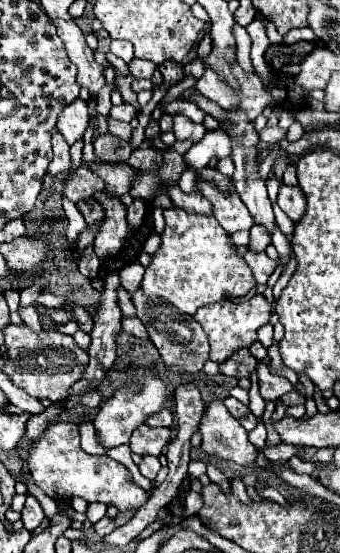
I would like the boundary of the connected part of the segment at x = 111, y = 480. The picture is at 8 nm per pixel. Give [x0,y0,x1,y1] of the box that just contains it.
[28,423,150,515]

